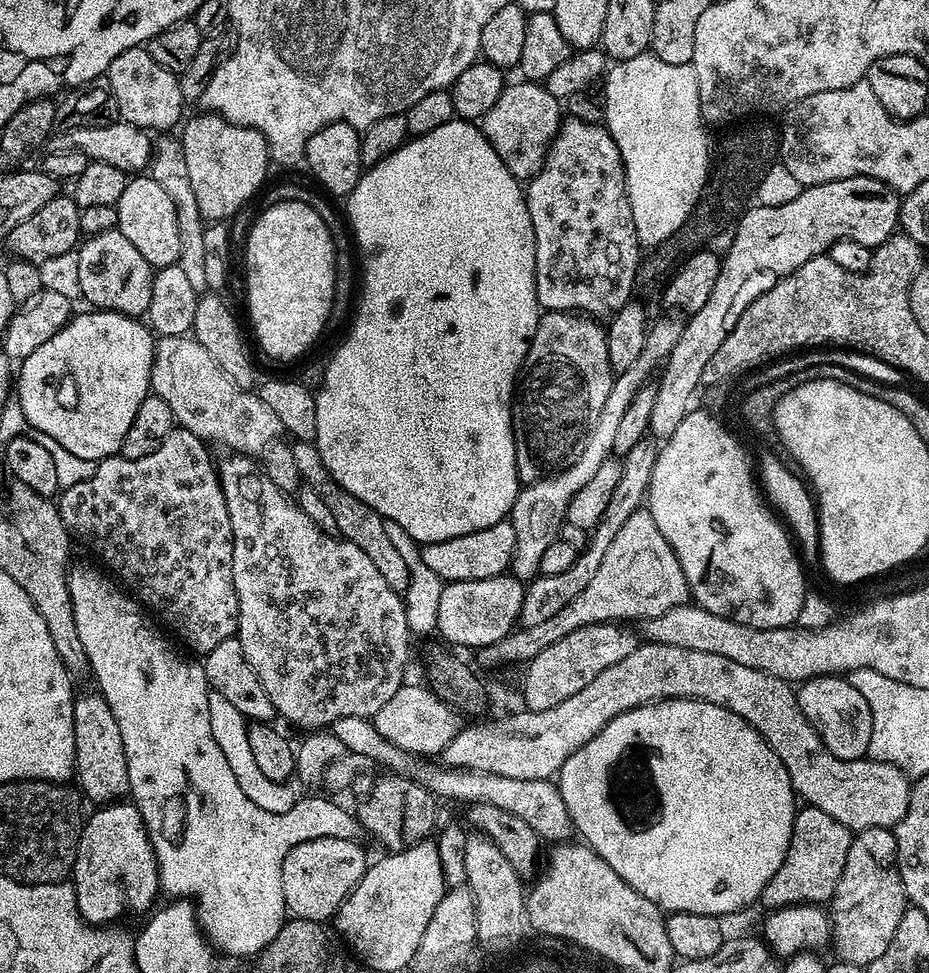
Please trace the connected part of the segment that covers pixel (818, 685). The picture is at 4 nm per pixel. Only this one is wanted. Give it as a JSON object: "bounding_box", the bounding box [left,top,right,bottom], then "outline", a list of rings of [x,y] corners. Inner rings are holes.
{"bounding_box":[796,676,872,760],"outline":[[[818,676],[814,680],[803,681],[796,692],[796,701],[802,714],[806,714],[806,722],[814,726],[830,754],[834,754],[839,760],[862,760],[868,756],[872,715],[866,698],[858,694],[851,679]]]}

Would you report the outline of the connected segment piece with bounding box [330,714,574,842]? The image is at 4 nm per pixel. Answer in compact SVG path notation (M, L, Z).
M359 714L339 716L336 723L331 725L330 731L338 738L338 742L342 742L345 753L362 754L370 758L375 765L380 766L381 763L386 767L384 769L394 774L408 773L411 779L441 801L462 800L464 804L493 804L522 818L522 822L526 822L526 826L530 826L530 830L534 830L541 841L568 842L573 839L574 829L570 814L566 810L566 802L562 802L560 789L552 780L502 778L498 774L469 772L462 768L438 768L434 765L436 763L429 763L424 758L413 758L406 750L394 746L394 742L386 742L386 738L378 734L371 719Z

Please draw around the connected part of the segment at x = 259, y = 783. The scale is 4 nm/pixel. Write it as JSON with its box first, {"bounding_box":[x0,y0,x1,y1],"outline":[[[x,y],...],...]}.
{"bounding_box":[208,691,298,814],"outline":[[[209,691],[208,701],[210,702],[212,737],[214,742],[218,742],[218,750],[222,750],[222,754],[226,754],[226,763],[230,766],[234,778],[238,778],[238,786],[242,786],[246,798],[250,798],[250,802],[254,802],[254,806],[262,806],[262,810],[270,810],[270,814],[286,814],[286,810],[290,810],[296,805],[298,793],[292,789],[291,783],[270,782],[270,778],[266,778],[266,774],[262,774],[261,768],[255,764],[248,737],[249,721],[244,719],[244,715],[232,703],[226,702],[226,698],[222,698],[222,694]]]}

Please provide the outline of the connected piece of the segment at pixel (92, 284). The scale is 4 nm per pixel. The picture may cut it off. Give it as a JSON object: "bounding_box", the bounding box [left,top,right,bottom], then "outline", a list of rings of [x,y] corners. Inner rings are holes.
{"bounding_box":[78,228,153,317],"outline":[[[116,228],[106,230],[106,234],[89,236],[79,245],[78,286],[81,297],[88,299],[93,309],[143,317],[150,306],[153,275],[152,265],[130,246],[130,238]]]}

